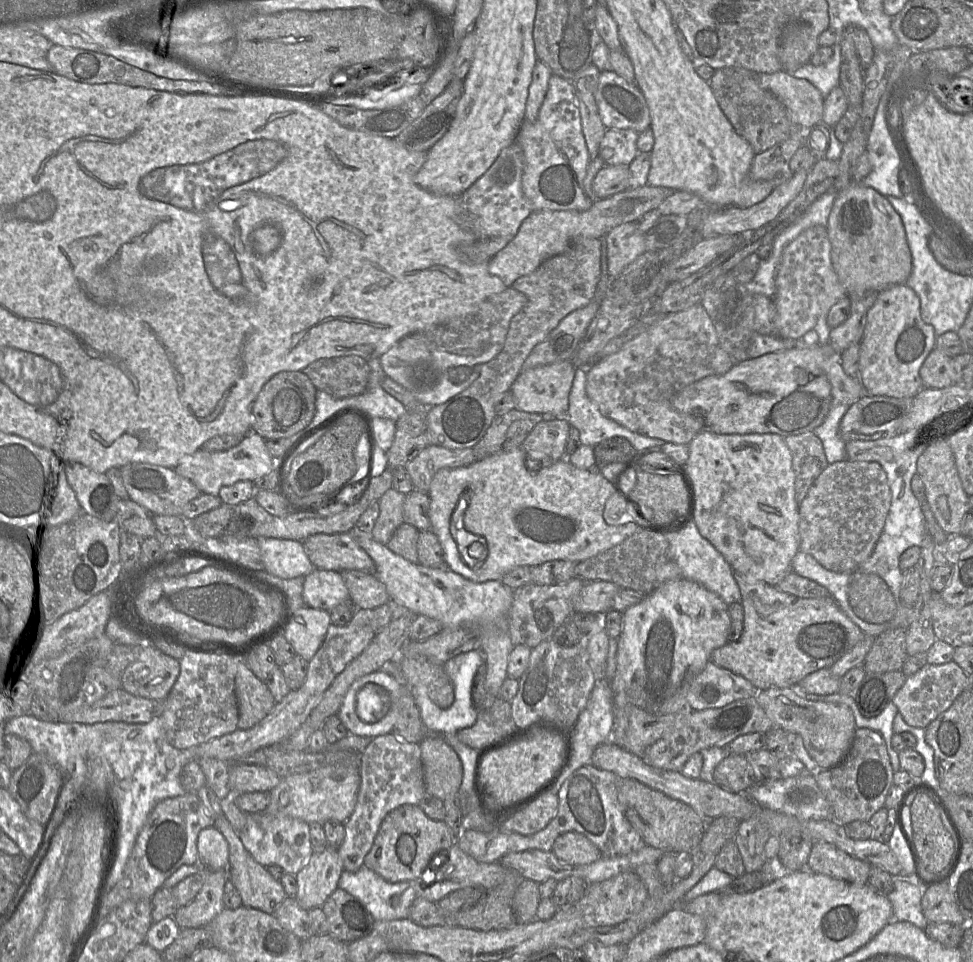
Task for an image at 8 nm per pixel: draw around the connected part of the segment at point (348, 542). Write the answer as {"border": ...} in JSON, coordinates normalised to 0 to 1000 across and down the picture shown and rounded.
{"border":[[[360,553],[324,555],[313,560],[311,568],[323,590],[344,595],[368,593],[384,596],[382,580]]]}

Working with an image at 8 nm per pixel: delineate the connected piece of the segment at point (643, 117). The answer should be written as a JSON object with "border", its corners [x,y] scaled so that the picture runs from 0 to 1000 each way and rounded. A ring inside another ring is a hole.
{"border":[[[630,73],[617,75],[612,104],[624,134],[650,134],[658,139],[669,131],[668,114],[659,94]]]}

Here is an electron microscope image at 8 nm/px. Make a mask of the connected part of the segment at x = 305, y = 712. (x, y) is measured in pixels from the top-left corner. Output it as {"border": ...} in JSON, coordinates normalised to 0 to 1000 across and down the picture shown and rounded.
{"border":[[[367,633],[361,647],[354,652],[340,649],[335,662],[317,691],[314,706],[305,717],[298,718],[266,752],[256,758],[243,758],[238,762],[220,767],[193,778],[196,789],[221,788],[234,793],[242,792],[270,777],[292,770],[316,749],[345,704],[379,672],[386,657],[380,650],[382,633]]]}

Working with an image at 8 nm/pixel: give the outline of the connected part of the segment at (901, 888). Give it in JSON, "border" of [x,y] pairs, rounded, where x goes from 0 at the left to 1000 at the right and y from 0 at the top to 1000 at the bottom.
{"border":[[[938,909],[934,912],[919,912],[919,924],[913,930],[918,943],[918,954],[922,957],[936,958],[951,967],[955,958],[948,946],[950,924],[940,918]]]}

